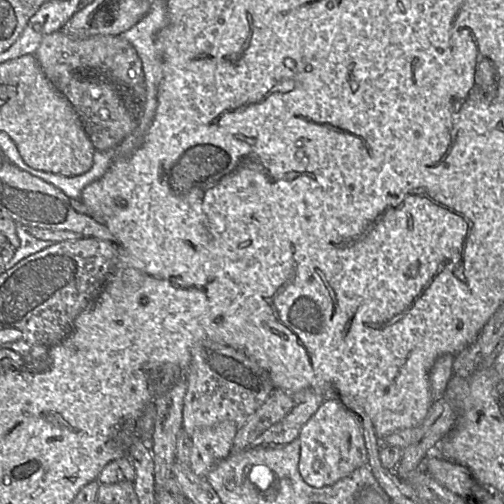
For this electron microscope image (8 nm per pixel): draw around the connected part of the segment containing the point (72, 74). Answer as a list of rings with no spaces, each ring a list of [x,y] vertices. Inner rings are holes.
[[[60,30],[46,34],[34,56],[47,78],[69,100],[97,150],[114,153],[119,159],[140,148],[155,110],[149,109],[149,86],[129,41],[122,35],[74,39]]]

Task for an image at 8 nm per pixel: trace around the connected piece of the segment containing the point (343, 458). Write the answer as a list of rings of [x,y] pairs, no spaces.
[[[338,400],[325,401],[302,427],[298,439],[299,473],[312,487],[330,486],[367,464],[368,452],[356,415]]]

